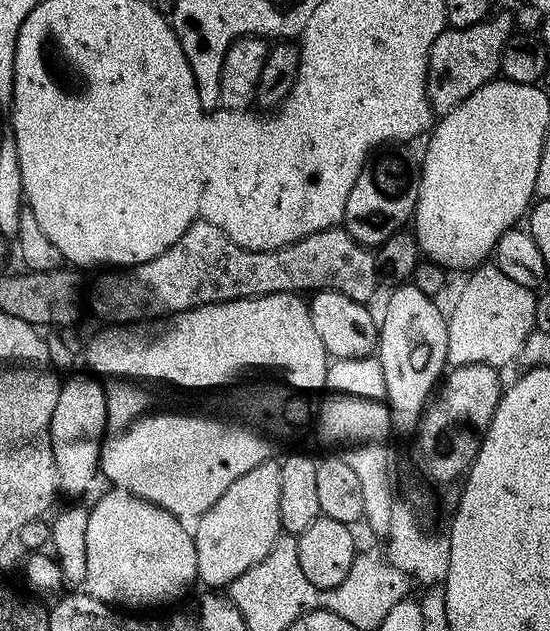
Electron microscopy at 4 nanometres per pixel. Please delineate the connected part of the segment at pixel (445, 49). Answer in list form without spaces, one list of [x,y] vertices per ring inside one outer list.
[[[490,25],[445,27],[434,40],[428,55],[427,96],[435,115],[441,116],[456,109],[474,90],[480,89],[499,73],[504,43],[510,40],[512,34],[510,30]]]

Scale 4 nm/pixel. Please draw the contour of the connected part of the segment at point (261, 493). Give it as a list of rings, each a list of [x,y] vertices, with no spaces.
[[[269,458],[254,470],[246,470],[237,478],[222,498],[206,510],[194,524],[196,542],[196,575],[199,583],[209,584],[209,589],[220,590],[234,582],[238,574],[246,574],[250,566],[262,562],[282,534],[280,524],[280,499],[282,498],[281,461]]]

